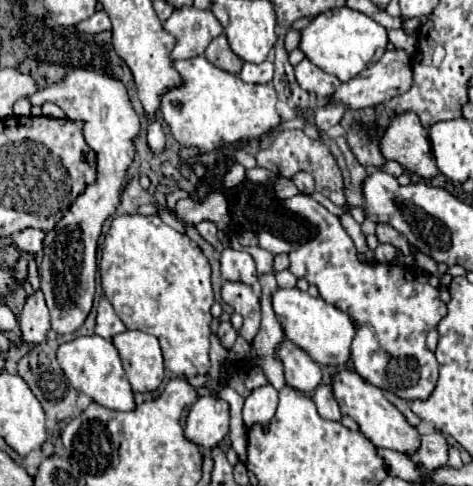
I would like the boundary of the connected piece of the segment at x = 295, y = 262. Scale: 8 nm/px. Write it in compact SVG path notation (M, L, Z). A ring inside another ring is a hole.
M298 194L286 200L284 206L304 216L320 230L314 240L290 252L290 270L294 276L316 284L320 296L328 304L346 310L356 320L358 330L352 342L356 372L366 382L390 390L408 402L426 400L438 380L438 364L434 354L426 348L426 334L436 328L446 314L446 304L440 302L438 288L420 284L414 274L402 266L360 262L340 218L312 200L312 196Z

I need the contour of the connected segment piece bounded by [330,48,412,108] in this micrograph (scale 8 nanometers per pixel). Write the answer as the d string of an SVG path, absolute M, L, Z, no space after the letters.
M394 48L394 50L388 50L376 64L360 72L350 82L340 84L338 90L330 96L330 100L344 104L348 108L368 108L368 106L376 106L376 104L388 102L394 96L404 94L410 86L412 86L412 58L406 50Z

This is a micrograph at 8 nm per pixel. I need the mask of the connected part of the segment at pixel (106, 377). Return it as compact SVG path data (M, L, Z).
M82 336L72 342L66 342L58 348L58 364L64 370L70 384L78 392L88 394L100 406L108 410L120 410L120 412L132 412L132 408L136 408L134 392L124 376L118 350L110 340L104 340L100 336Z

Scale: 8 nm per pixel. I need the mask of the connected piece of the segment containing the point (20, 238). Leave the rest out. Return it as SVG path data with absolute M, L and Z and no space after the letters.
M26 228L22 232L16 232L12 236L14 244L18 246L18 250L28 252L28 254L36 254L42 250L42 240L44 240L44 232L42 230L34 230L34 228Z

